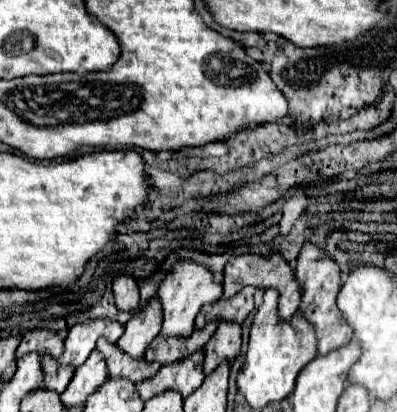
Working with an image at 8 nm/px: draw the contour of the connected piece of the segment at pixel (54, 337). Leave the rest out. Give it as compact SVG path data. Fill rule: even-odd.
M31 329L23 335L21 345L17 347L17 357L23 357L25 353L31 353L31 351L39 351L39 355L51 353L57 359L63 351L63 337L57 331Z

